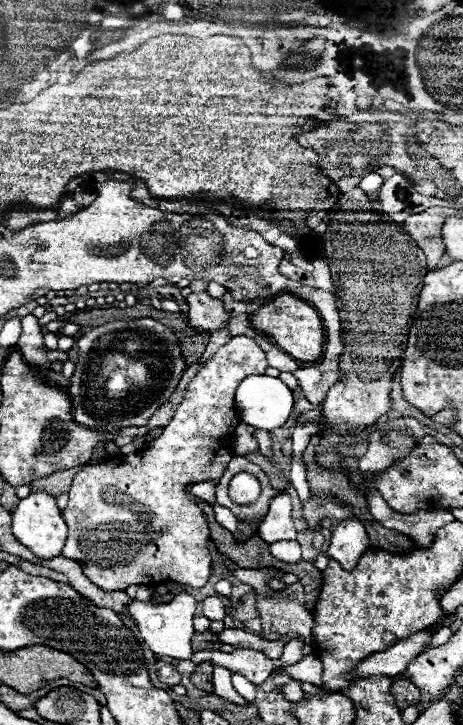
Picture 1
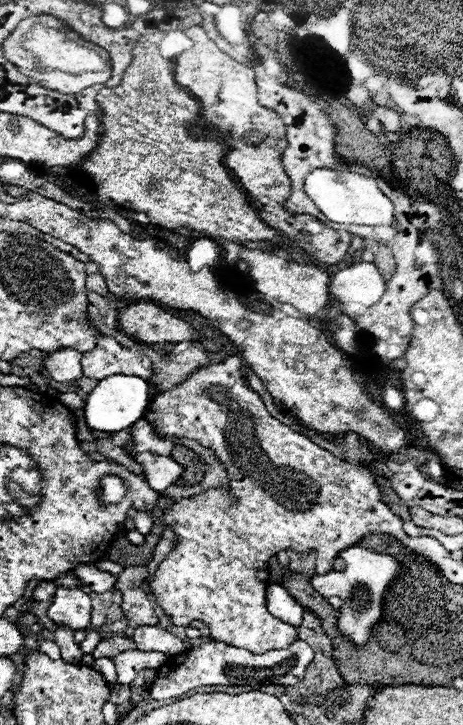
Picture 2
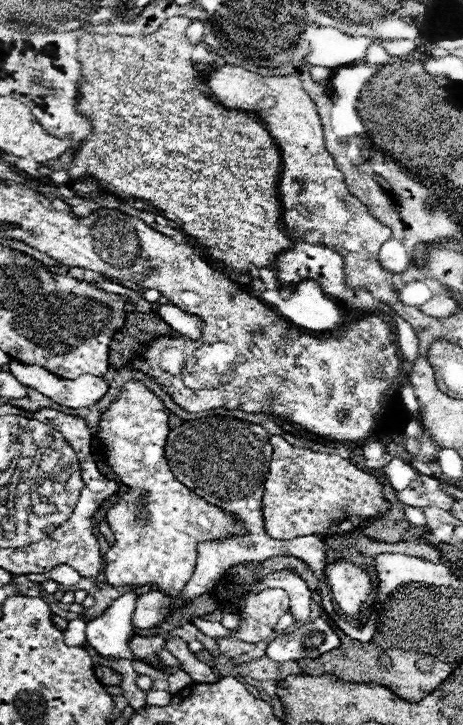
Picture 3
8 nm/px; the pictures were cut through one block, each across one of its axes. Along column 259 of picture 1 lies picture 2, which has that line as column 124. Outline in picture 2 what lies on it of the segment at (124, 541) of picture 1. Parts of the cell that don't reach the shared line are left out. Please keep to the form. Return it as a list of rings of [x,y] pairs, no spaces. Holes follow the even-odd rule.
[[[102,338],[94,350],[82,354],[82,372],[88,378],[102,380],[110,374],[142,376],[146,382],[154,378],[150,356],[122,346],[116,338]]]

